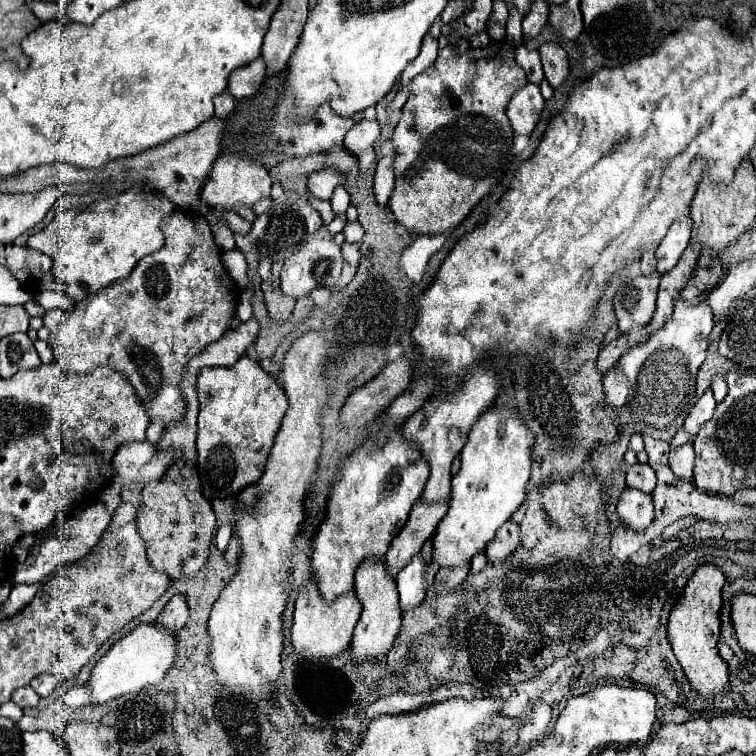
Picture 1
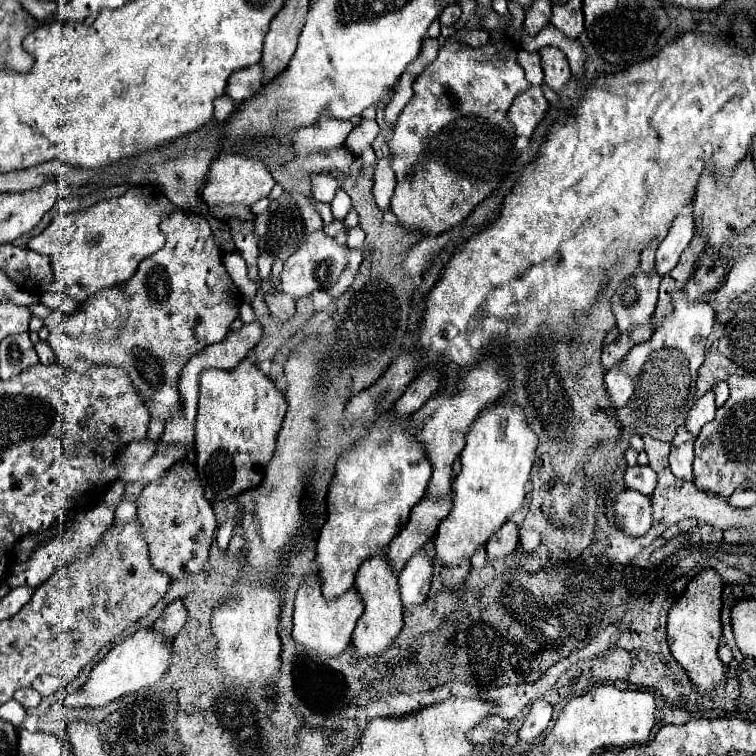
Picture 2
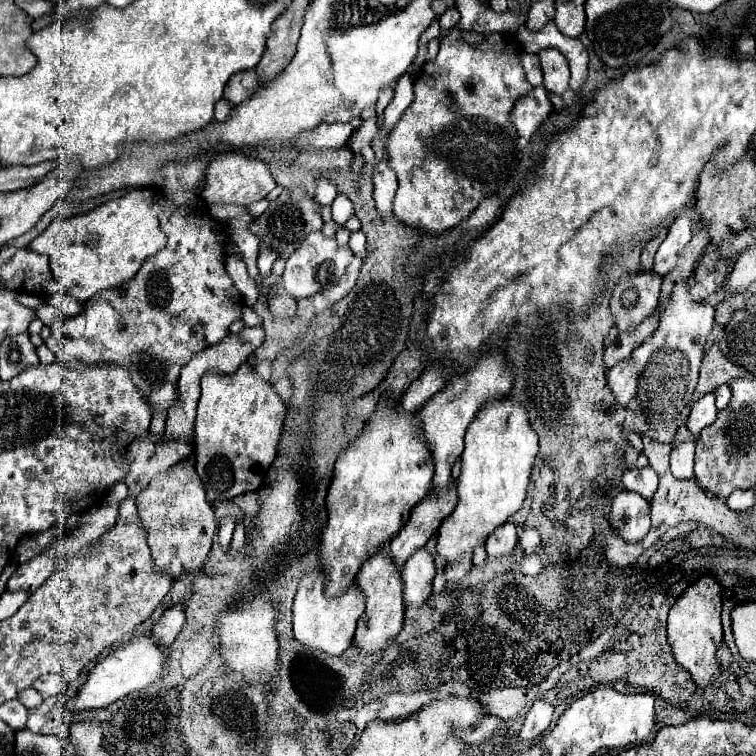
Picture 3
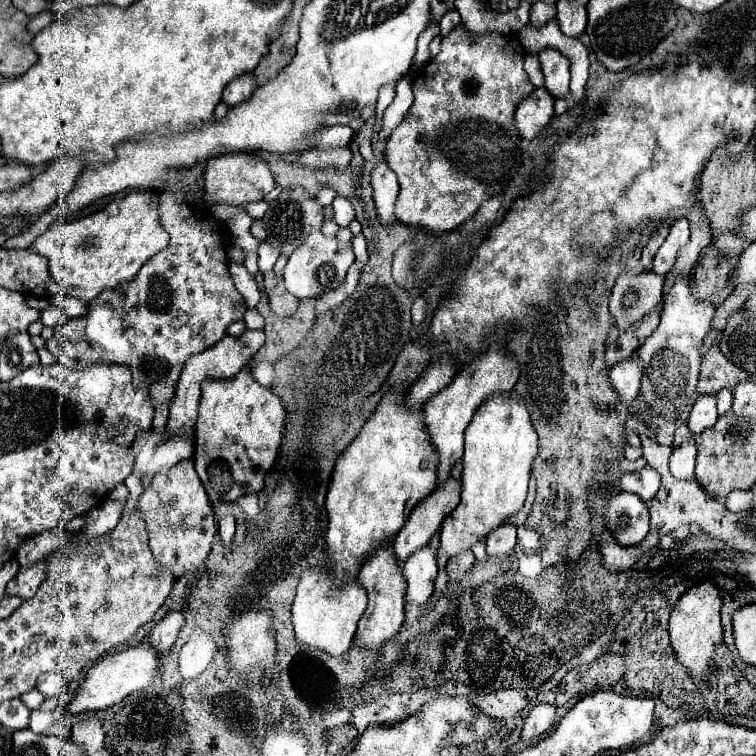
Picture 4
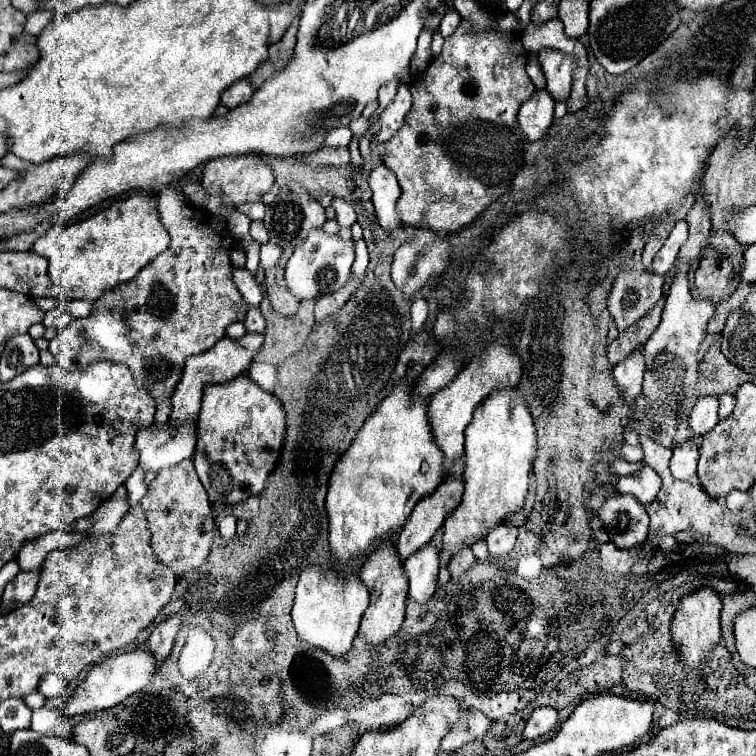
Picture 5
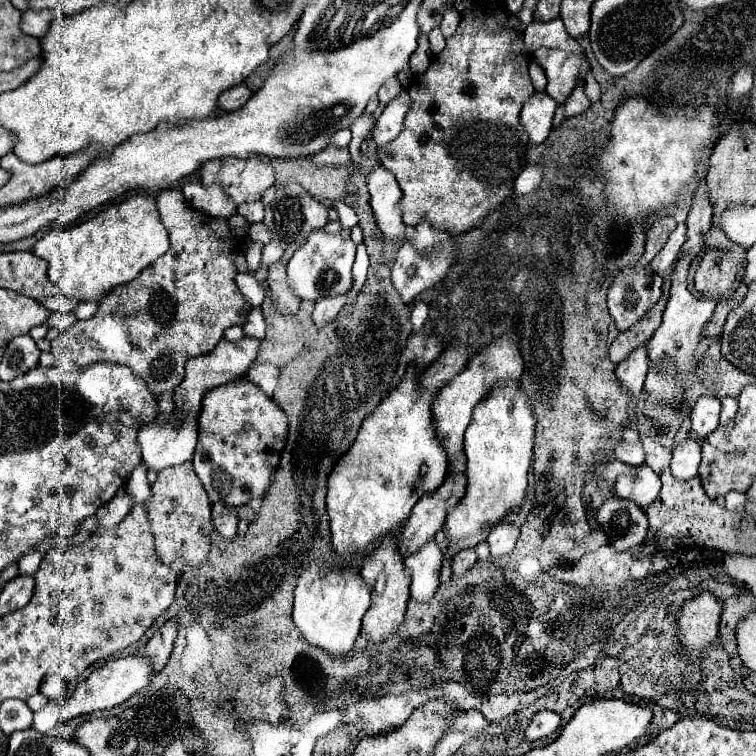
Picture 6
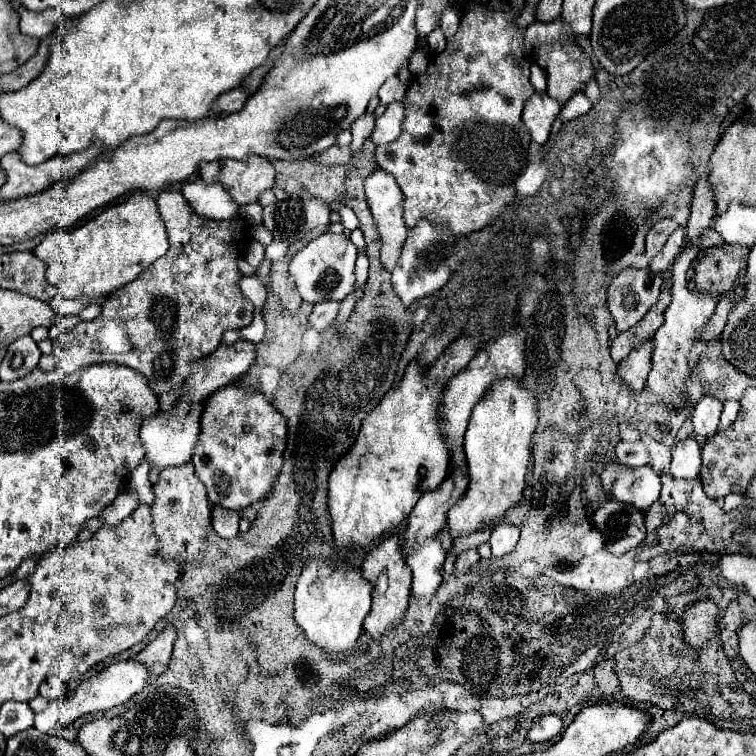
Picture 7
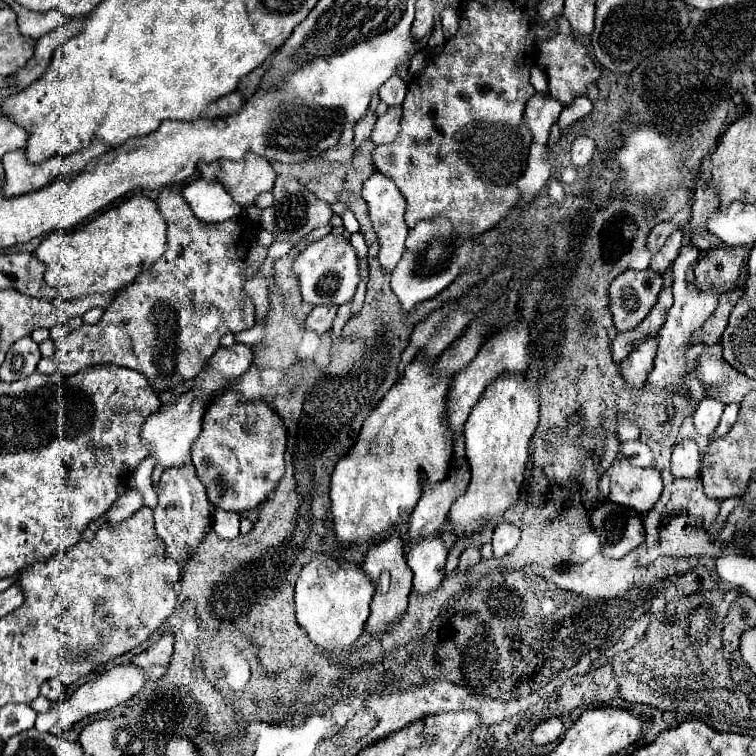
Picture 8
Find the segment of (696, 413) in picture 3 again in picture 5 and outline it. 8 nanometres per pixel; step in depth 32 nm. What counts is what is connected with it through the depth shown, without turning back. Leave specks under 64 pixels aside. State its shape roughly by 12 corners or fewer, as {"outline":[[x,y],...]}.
{"outline":[[698,398],[690,414],[696,436],[718,424],[718,398]]}

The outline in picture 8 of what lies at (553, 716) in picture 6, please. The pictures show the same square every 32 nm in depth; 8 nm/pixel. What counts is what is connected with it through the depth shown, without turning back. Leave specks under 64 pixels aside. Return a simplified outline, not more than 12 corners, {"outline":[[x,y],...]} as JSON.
{"outline":[[560,718],[544,720],[532,732],[536,746],[556,742],[564,734]]}

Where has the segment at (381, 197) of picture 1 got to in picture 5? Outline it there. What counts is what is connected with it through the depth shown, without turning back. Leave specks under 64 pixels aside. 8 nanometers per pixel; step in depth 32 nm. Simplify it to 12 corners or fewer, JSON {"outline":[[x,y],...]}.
{"outline":[[384,164],[370,174],[378,224],[396,234],[400,186]]}

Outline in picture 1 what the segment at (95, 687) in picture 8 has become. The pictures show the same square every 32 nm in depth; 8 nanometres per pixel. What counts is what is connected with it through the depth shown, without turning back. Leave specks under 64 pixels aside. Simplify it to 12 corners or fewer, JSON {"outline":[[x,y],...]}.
{"outline":[[140,624],[96,662],[88,704],[158,684],[176,638]]}

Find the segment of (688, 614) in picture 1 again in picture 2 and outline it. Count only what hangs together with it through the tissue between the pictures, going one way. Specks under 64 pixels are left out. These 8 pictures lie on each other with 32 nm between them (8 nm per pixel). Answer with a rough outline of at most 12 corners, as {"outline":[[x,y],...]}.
{"outline":[[702,570],[668,612],[668,644],[698,692],[720,690],[722,580]]}

